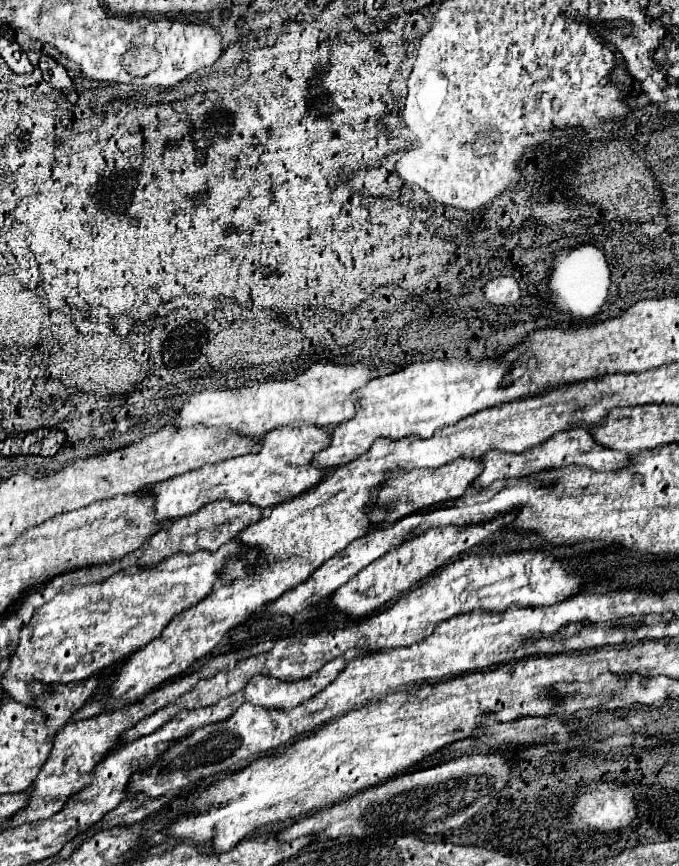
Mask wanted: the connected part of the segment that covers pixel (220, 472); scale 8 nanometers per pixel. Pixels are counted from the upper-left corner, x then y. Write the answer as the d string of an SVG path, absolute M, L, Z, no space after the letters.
M294 424L274 428L258 440L258 452L222 460L218 464L206 464L200 470L186 472L182 476L158 482L148 488L154 496L154 514L160 522L176 520L198 512L210 502L230 500L234 504L252 504L258 508L272 508L298 494L324 478L324 470L312 468L310 460L316 452L328 446L330 430L320 430L312 424Z

